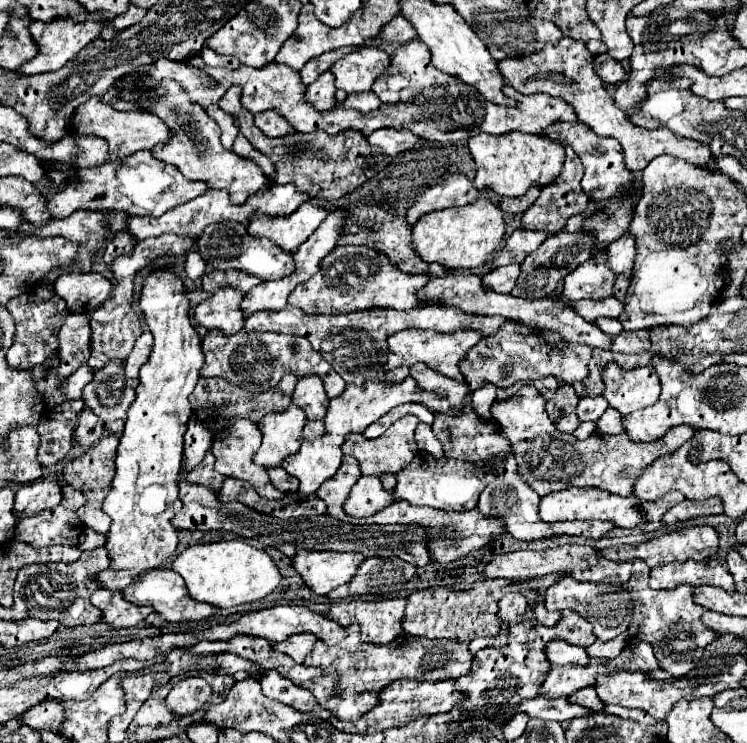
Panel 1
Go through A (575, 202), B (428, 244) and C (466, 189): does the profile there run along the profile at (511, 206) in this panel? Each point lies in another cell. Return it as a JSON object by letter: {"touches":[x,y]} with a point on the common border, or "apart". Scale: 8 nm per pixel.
{"A":{"touches":[533,202]},"B":{"touches":[499,206]},"C":"apart"}

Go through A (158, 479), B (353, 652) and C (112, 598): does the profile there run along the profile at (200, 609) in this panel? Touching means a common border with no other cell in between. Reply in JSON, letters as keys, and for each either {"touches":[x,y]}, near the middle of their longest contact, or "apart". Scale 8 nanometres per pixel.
{"A":{"touches":[142,573]},"B":"apart","C":{"touches":[136,604]}}

